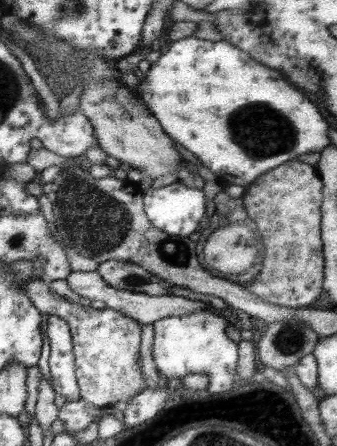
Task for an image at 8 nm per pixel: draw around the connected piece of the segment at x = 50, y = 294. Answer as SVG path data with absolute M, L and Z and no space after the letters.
M29 278L24 283L24 293L41 313L59 316L68 323L73 338L81 401L102 409L117 402L129 403L133 396L145 389L141 368L137 368L139 366L136 364L141 339L139 321L120 310L107 307L99 310L69 302L53 292L49 283L41 278Z

